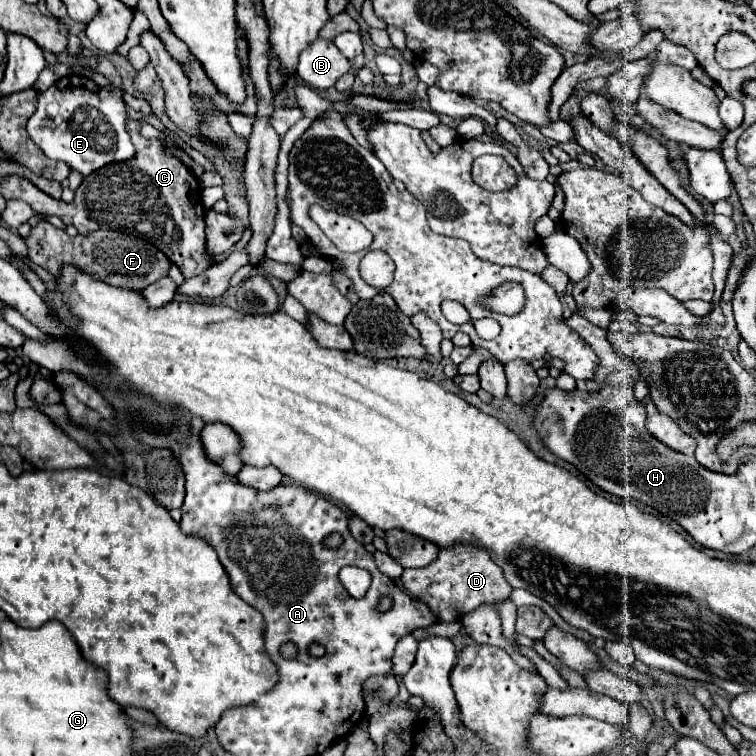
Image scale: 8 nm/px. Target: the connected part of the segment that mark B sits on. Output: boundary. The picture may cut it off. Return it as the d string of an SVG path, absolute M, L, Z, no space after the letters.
M316 39L302 55L298 63L298 75L312 89L330 89L336 81L352 69L350 61L334 47L332 41Z

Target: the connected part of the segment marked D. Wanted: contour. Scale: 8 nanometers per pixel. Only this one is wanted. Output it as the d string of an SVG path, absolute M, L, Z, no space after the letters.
M454 547L440 551L436 561L424 569L404 569L402 583L406 591L436 611L436 623L458 621L462 613L476 609L482 603L498 603L510 597L512 587L506 583L500 567L486 551L474 547Z

